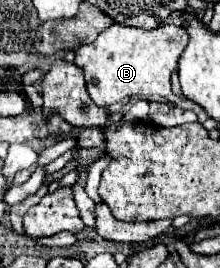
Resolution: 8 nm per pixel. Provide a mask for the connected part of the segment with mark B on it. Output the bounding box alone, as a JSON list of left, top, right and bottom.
[75,24,201,112]

